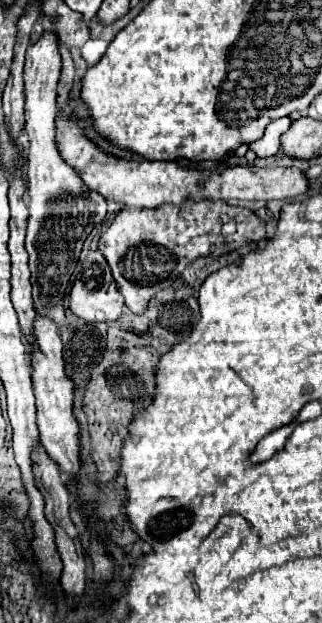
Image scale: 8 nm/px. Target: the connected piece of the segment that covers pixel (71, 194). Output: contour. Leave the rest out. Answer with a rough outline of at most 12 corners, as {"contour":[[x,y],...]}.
{"contour":[[54,30],[26,50],[32,298],[66,324],[64,292],[106,198],[56,146]]}

